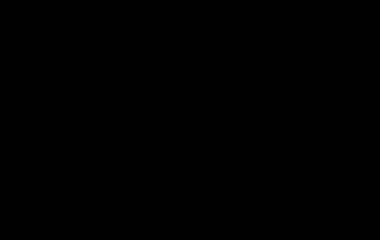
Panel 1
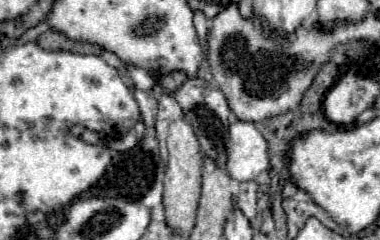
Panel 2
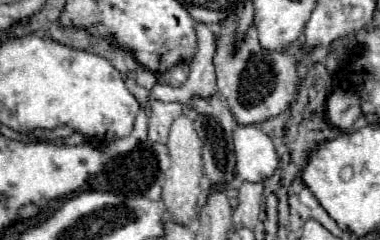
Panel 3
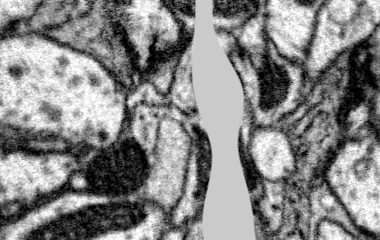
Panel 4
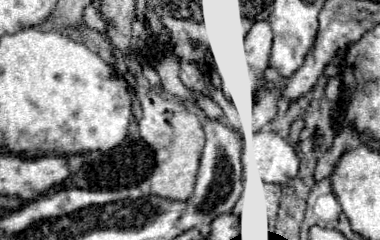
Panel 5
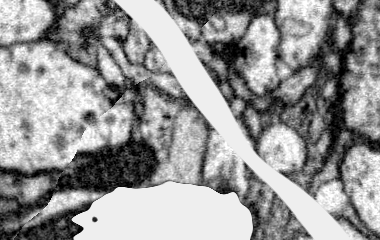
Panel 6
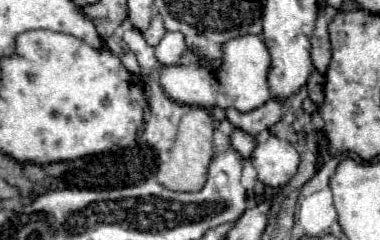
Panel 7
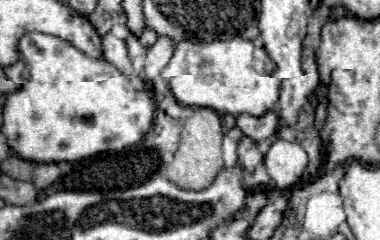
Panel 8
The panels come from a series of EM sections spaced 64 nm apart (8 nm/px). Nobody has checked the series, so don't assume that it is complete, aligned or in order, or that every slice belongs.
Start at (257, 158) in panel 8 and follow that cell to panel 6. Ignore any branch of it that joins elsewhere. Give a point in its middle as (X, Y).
(257, 121)

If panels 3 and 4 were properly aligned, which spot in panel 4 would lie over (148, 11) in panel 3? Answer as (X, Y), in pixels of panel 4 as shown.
(142, 12)

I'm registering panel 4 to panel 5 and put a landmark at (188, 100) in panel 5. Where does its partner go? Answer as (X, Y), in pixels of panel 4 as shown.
(176, 102)

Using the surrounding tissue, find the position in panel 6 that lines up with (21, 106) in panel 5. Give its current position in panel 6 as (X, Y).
(13, 120)

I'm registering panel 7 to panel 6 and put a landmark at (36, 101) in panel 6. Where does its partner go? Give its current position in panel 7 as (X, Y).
(54, 85)

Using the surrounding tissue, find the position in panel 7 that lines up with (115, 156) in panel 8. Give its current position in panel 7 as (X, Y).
(108, 156)

